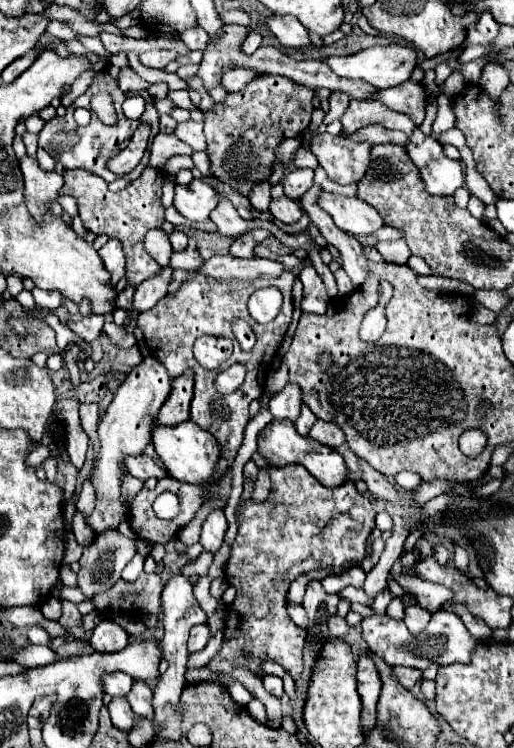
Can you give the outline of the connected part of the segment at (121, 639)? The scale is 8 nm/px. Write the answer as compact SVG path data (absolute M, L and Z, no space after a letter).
M103 620L95 626L91 636L91 648L97 652L119 652L129 642L129 634L115 622Z

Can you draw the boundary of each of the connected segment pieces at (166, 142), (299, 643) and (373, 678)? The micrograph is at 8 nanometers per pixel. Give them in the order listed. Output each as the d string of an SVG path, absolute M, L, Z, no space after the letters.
M157 134L153 138L153 168L163 170L165 162L175 156L175 154L193 154L193 148L185 142L181 142L177 136L169 136L169 134Z
M289 464L285 468L269 468L273 492L263 504L255 504L249 500L241 512L239 534L231 548L231 558L225 568L225 578L229 584L237 588L237 598L227 608L225 620L225 642L221 652L209 662L209 668L217 672L231 672L235 666L245 666L252 672L261 675L261 660L269 656L281 666L295 680L299 680L303 672L303 658L301 648L305 642L307 632L297 628L293 620L287 616L287 590L289 584L299 576L315 568L341 568L347 560L361 560L365 556L365 540L375 530L375 516L377 512L385 510L385 502L379 498L369 498L359 494L353 482L345 482L337 488L325 488L317 482L301 464Z
M367 654L359 658L357 692L361 696L361 728L369 732L375 726L375 716L377 716L375 706L377 706L379 692L381 692L381 680L379 680L379 672L373 660Z

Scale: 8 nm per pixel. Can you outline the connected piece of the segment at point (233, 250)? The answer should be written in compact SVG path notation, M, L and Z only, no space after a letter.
M247 232L247 234L239 236L239 238L235 238L235 242L229 248L229 254L237 256L237 258L253 258L253 246L255 246L255 240Z

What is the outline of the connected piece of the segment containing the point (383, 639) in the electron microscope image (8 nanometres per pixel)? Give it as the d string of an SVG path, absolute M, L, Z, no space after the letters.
M437 610L433 614L431 622L427 624L427 628L421 632L421 636L413 636L407 630L403 620L393 620L387 614L363 618L361 628L363 628L363 640L367 642L369 650L375 652L377 656L381 656L391 666L403 664L403 666L413 666L413 668L425 670L431 664L437 664L437 666L447 666L453 662L467 664L471 658L471 652L477 644L477 640L467 632L461 618L449 610Z

